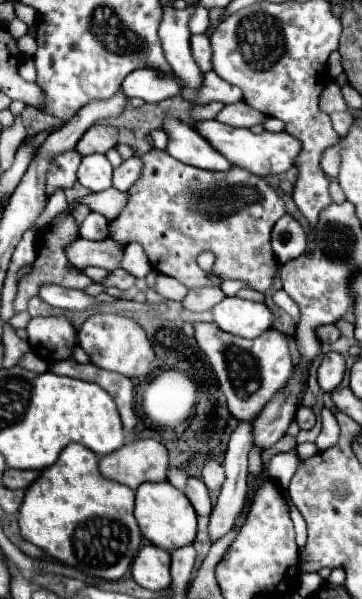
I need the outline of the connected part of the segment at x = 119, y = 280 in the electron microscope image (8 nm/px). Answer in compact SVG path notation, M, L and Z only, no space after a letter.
M118 268L118 270L110 272L108 278L102 284L104 286L114 286L114 288L120 288L120 290L128 290L130 286L134 286L134 282L136 282L136 276L132 276L130 272Z

